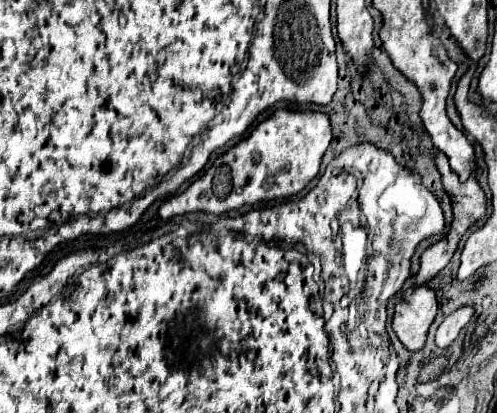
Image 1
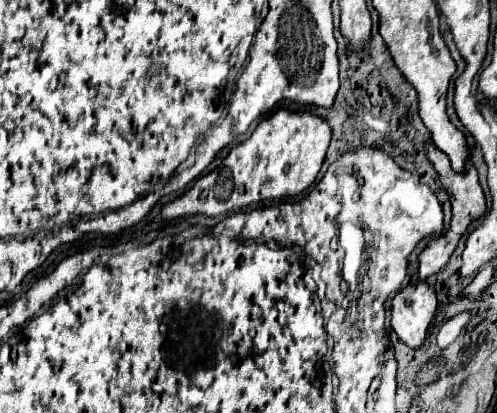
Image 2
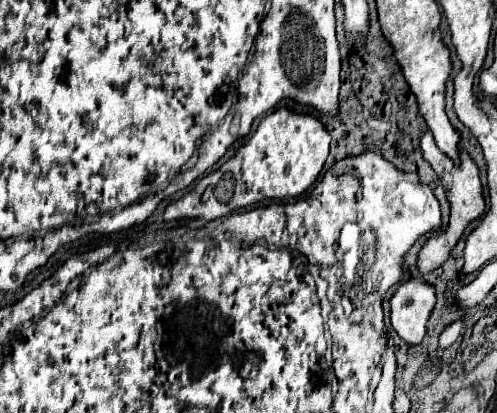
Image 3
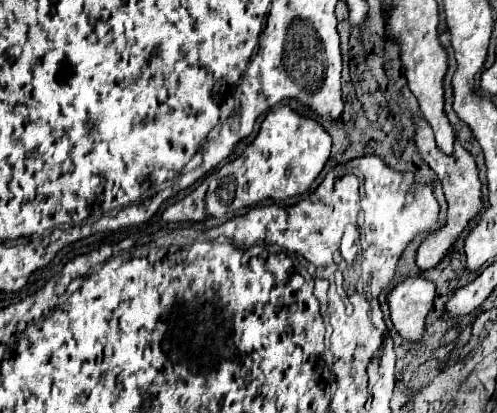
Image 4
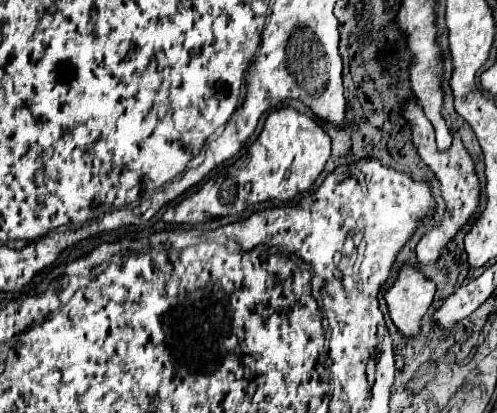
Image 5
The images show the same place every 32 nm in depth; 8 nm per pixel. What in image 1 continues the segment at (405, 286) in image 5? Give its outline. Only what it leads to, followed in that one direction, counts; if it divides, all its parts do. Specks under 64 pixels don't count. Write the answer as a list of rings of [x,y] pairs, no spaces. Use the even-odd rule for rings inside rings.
[[[426,284],[412,286],[396,298],[392,328],[400,342],[416,352],[424,346],[430,324],[436,318],[436,294]]]

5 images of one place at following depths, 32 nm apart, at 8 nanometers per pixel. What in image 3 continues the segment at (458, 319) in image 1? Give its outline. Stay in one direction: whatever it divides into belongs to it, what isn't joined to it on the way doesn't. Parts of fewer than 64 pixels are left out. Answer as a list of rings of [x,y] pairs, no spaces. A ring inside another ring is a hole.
[[[462,320],[452,322],[452,324],[442,332],[442,336],[440,336],[440,346],[442,346],[442,348],[448,348],[450,344],[454,344],[454,342],[456,342],[456,338],[460,336],[462,326],[464,326],[464,322],[462,322]]]

